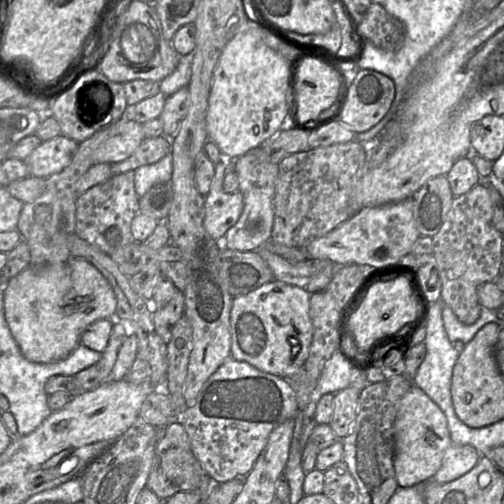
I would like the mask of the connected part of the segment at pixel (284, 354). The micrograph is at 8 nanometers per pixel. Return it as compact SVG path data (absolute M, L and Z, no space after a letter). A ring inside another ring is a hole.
M273 280L260 288L233 298L230 316L231 357L255 368L289 380L297 375L309 357L314 336L310 316L310 293L298 286Z

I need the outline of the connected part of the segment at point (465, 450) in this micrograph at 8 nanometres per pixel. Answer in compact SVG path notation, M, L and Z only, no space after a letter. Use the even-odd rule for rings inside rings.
M451 444L445 451L440 469L429 480L437 483L454 481L468 473L477 464L480 456L471 445Z

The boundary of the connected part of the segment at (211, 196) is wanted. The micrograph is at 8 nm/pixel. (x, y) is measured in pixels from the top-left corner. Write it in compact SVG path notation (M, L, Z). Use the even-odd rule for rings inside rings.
M223 156L215 164L215 176L205 196L203 226L207 233L217 241L222 241L227 231L237 223L244 207L241 192L236 191L229 194L223 188L225 175L233 171L233 161Z

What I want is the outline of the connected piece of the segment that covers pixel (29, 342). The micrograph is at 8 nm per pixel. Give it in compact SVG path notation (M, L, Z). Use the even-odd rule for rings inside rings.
M71 258L65 264L46 266L43 268L33 268L28 266L17 275L9 279L3 286L2 290L4 291L3 301L5 320L22 355L30 362L52 363L67 357L80 344L81 335L89 325L100 319L115 319L117 301L114 291L108 280L99 272L99 270L85 259Z

